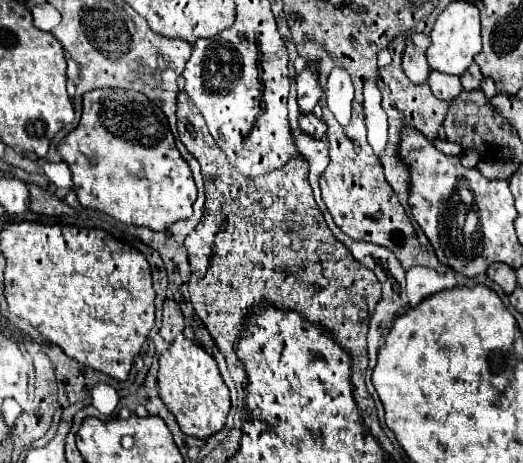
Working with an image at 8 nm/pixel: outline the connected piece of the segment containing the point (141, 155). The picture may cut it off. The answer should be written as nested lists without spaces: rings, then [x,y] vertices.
[[[95,89],[85,93],[83,117],[79,125],[59,141],[57,151],[73,173],[73,189],[83,207],[103,211],[125,225],[149,227],[153,231],[165,231],[175,221],[193,215],[197,187],[189,165],[175,145],[163,111],[137,91]]]

